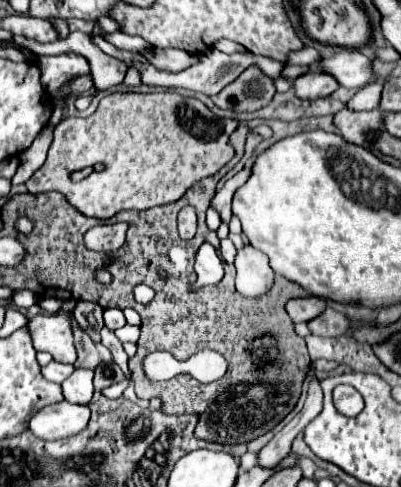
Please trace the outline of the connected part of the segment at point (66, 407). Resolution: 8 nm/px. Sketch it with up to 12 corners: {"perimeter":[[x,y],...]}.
{"perimeter":[[60,401],[36,411],[28,429],[56,441],[82,431],[90,409]]}

